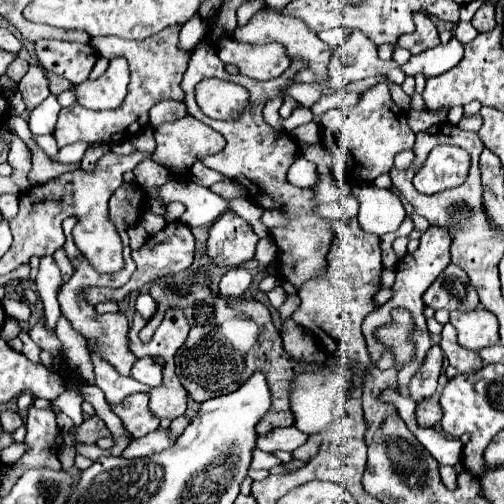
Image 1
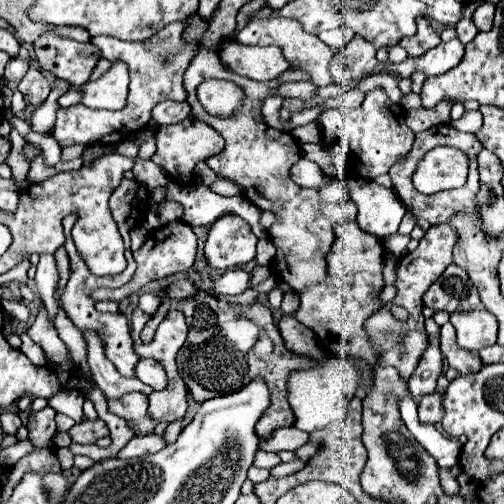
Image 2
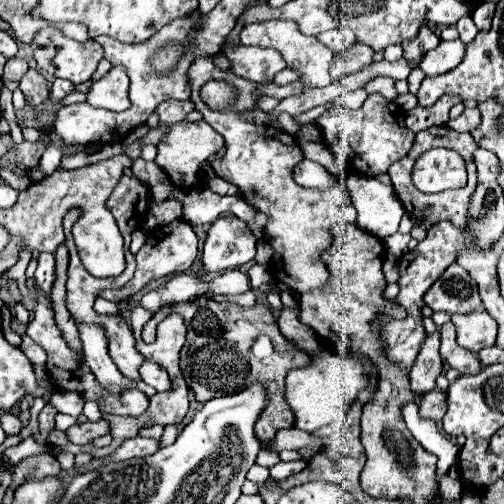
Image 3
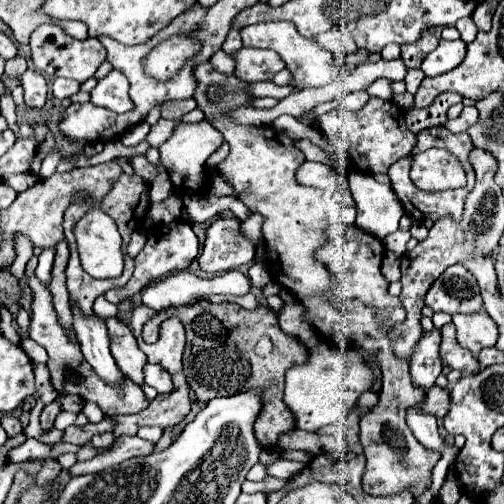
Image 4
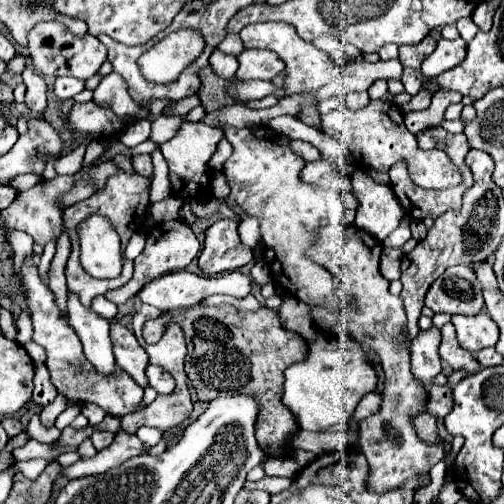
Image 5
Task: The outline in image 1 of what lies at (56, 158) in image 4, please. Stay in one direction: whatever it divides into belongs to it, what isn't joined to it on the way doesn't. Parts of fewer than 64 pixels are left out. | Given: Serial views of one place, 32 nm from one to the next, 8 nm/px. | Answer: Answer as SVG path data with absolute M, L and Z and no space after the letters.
M52 134L50 135L34 135L36 143L50 156L52 162L55 161L56 155L59 151L57 142Z

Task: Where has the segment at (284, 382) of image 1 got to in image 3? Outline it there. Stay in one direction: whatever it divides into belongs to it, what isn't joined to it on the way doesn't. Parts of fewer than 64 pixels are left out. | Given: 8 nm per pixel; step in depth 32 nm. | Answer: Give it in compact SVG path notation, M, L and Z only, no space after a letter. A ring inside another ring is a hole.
M202 294L192 302L162 306L160 312L156 312L146 322L142 330L142 340L152 342L156 338L158 324L174 310L184 316L184 324L188 326L186 344L180 354L180 372L198 402L208 402L216 396L240 392L248 384L260 382L266 386L268 406L256 422L256 436L262 442L270 442L278 430L294 426L294 412L286 402L286 374L294 368L310 366L312 358L306 352L296 350L288 344L286 338L282 338L268 306L256 304L252 308L242 308L232 302L216 302ZM256 344L268 344L268 348L262 348L260 354L256 350Z

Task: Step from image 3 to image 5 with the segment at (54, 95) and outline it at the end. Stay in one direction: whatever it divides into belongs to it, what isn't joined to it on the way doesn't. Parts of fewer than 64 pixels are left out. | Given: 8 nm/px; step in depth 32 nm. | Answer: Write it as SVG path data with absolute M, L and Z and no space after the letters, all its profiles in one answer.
M57 77L54 93L59 99L73 98L85 88L85 81L72 77Z

